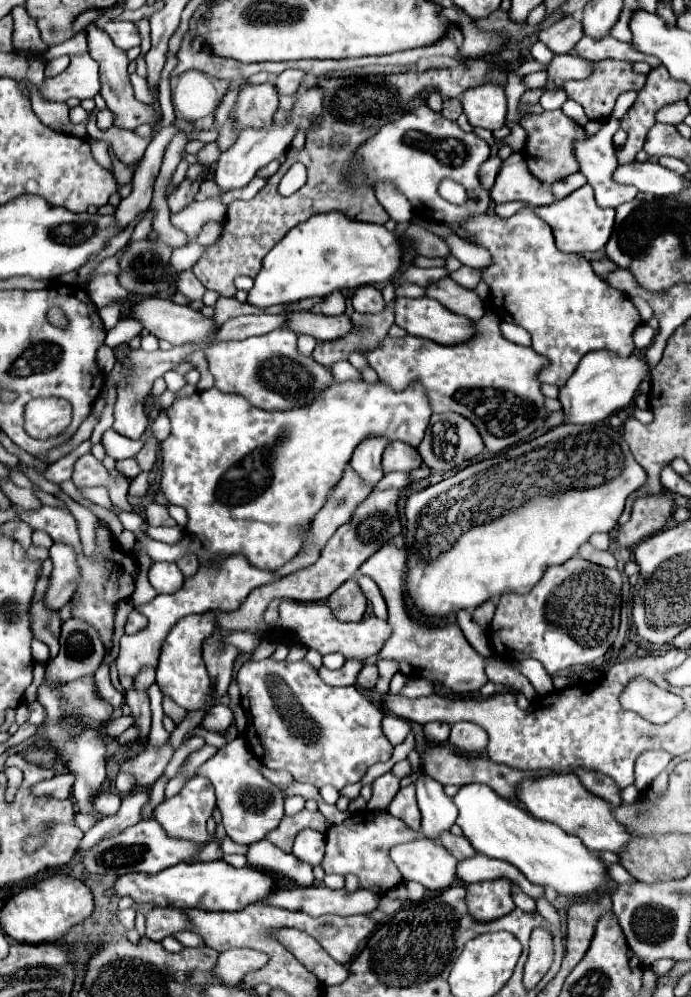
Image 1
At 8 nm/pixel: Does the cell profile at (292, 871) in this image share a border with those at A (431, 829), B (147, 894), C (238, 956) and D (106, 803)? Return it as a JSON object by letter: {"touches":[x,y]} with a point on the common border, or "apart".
{"A":"apart","B":{"touches":[264,871]},"C":"apart","D":"apart"}

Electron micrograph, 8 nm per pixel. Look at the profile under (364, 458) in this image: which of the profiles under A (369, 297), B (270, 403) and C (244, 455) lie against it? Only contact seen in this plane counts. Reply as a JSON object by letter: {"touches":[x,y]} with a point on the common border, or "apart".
{"A":"apart","B":"apart","C":{"touches":[366,438]}}

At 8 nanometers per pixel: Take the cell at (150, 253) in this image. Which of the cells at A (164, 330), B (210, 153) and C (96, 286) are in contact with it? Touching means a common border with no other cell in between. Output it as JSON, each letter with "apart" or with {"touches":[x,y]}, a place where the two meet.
{"A":{"touches":[160,295]},"B":"apart","C":{"touches":[122,286]}}

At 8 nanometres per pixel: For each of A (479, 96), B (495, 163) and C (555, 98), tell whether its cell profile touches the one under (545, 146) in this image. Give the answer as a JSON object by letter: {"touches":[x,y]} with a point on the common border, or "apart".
{"A":"apart","B":"apart","C":{"touches":[552,109]}}

